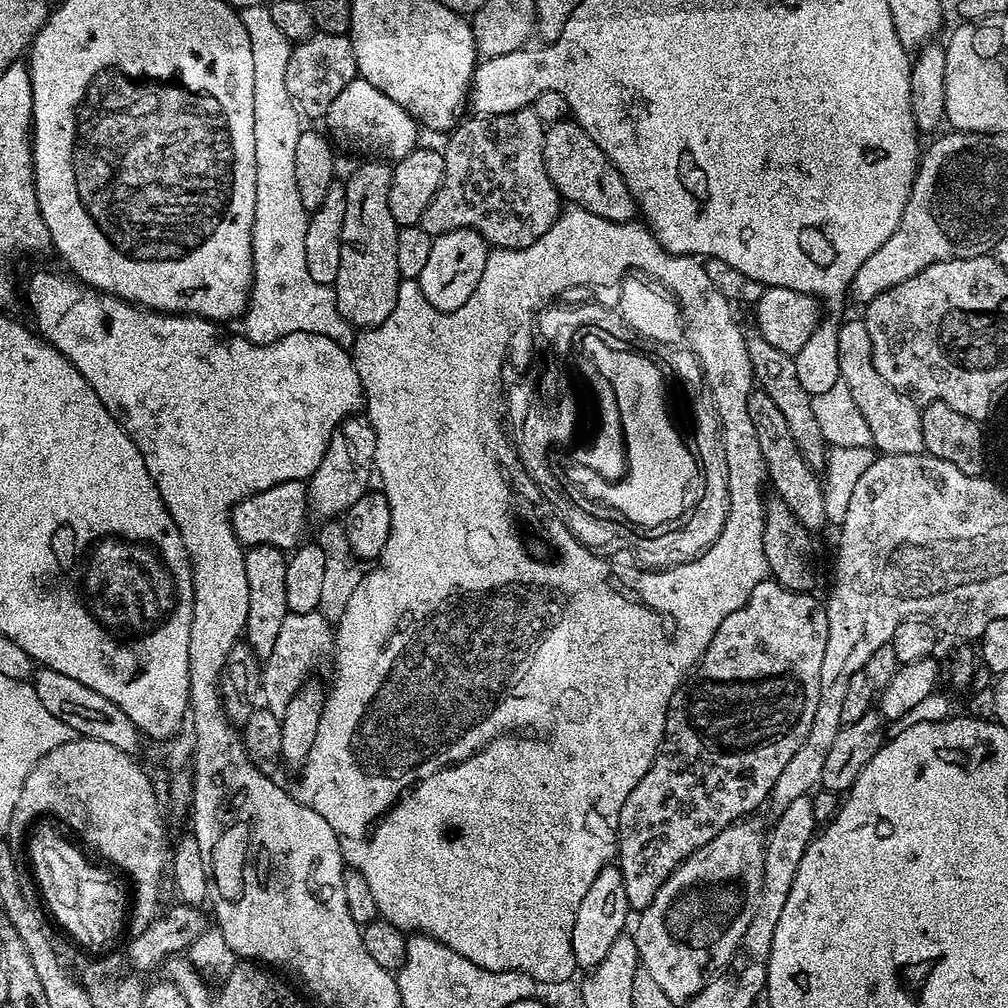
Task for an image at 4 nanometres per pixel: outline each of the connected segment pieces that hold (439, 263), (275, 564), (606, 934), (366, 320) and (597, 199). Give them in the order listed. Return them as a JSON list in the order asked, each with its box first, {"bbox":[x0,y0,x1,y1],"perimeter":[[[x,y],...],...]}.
[{"bbox":[417,228,489,312],"perimeter":[[[459,228],[435,237],[431,244],[429,260],[426,261],[425,269],[417,280],[430,306],[434,306],[439,312],[452,312],[464,305],[485,272],[489,251],[487,241],[482,239],[479,232],[469,228]]]},{"bbox":[242,544,289,658],"perimeter":[[[265,544],[248,548],[245,553],[245,556],[242,556],[242,584],[246,589],[243,639],[252,647],[256,656],[267,658],[270,650],[274,650],[282,618],[286,618],[289,613],[286,606],[288,556],[285,549]]]},{"bbox":[572,866,628,970],"perimeter":[[[609,866],[603,868],[590,882],[590,890],[586,890],[586,898],[578,906],[578,914],[572,922],[572,949],[576,959],[576,967],[580,970],[591,970],[606,958],[610,946],[614,946],[614,938],[625,935],[628,924],[628,899],[626,886],[619,867]]]},{"bbox":[334,162,401,330],"perimeter":[[[364,162],[361,168],[356,168],[352,172],[352,177],[347,177],[344,189],[346,190],[346,218],[342,218],[342,246],[340,247],[340,257],[338,258],[338,278],[334,285],[336,291],[337,308],[342,314],[342,318],[349,321],[353,329],[363,330],[373,328],[386,318],[390,318],[390,310],[394,310],[396,299],[398,298],[398,286],[401,279],[398,274],[398,234],[400,228],[394,222],[394,214],[390,214],[390,178],[392,177],[391,167],[384,162]]]},{"bbox":[544,118,638,224],"perimeter":[[[571,118],[547,125],[544,133],[544,165],[546,174],[550,174],[550,182],[559,190],[561,197],[569,205],[590,210],[590,214],[598,214],[598,218],[606,218],[610,222],[627,224],[638,216],[636,200],[630,194],[622,174],[598,150],[598,142],[582,130],[582,126]]]}]

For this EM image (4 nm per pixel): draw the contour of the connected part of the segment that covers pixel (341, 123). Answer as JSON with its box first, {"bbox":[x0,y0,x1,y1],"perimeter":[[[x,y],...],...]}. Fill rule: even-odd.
{"bbox":[322,78,418,162],"perimeter":[[[359,78],[352,80],[334,102],[330,102],[330,110],[322,118],[327,135],[337,145],[353,148],[361,152],[364,158],[379,158],[384,162],[395,162],[406,158],[412,149],[417,147],[416,131],[418,125],[409,112],[402,110],[398,102],[390,102],[378,86],[370,86],[370,82]],[[340,143],[340,144],[339,144]]]}

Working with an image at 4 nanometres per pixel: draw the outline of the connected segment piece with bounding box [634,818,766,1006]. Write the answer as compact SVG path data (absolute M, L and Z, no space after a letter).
M756 819L737 820L722 830L722 834L710 838L706 846L694 850L694 854L690 854L690 858L681 862L670 878L662 882L662 890L654 894L654 902L650 902L650 906L639 913L640 921L636 924L634 935L643 971L648 972L650 978L662 986L666 998L678 1006L694 999L715 976L727 968L732 956L740 948L746 926L750 926L754 918L762 890L766 847L766 824L764 828L763 822Z

